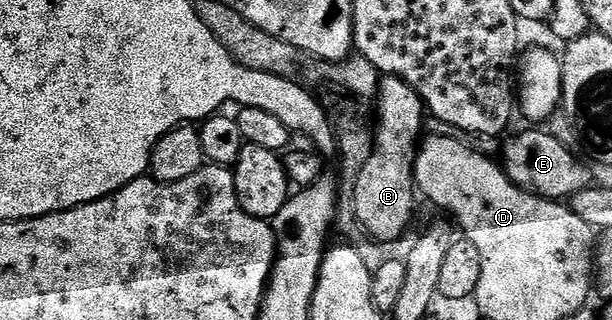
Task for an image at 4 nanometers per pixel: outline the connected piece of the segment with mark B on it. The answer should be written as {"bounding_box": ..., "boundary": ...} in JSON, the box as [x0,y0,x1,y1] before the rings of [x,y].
{"bounding_box":[350,76,426,246],"boundary":[[[384,76],[378,84],[374,104],[380,107],[380,121],[374,127],[376,145],[358,174],[356,185],[350,190],[351,211],[357,224],[381,245],[387,246],[408,228],[412,211],[418,201],[416,175],[416,154],[421,143],[420,131],[424,128],[426,109],[420,95],[406,82],[396,76]]]}

